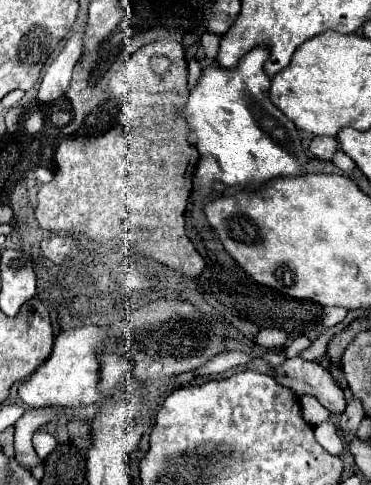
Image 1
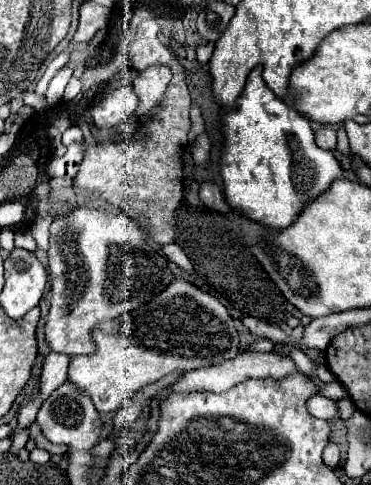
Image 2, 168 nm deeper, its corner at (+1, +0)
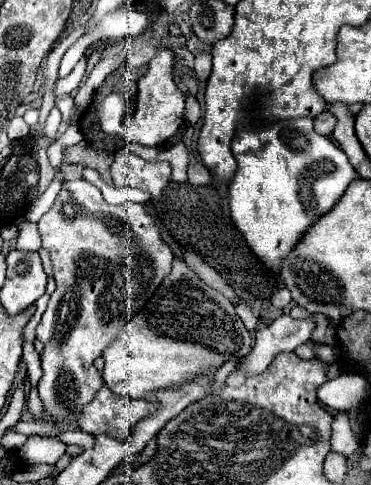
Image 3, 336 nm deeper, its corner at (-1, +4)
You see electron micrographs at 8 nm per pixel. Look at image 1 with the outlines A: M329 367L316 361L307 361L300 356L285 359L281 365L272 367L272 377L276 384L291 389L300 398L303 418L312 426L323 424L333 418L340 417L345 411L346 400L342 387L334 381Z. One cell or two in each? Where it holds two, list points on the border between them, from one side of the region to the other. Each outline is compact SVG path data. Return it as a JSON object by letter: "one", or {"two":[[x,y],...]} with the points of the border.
{"A":{"two":[[300,398],[304,395],[314,397],[332,416]]}}

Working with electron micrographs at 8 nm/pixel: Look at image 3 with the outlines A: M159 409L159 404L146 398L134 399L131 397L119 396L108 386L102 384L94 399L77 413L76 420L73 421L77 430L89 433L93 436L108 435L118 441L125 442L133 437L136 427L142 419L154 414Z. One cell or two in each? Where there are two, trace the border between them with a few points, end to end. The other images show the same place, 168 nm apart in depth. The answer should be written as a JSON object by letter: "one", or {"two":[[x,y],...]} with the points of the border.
{"A":"one"}

